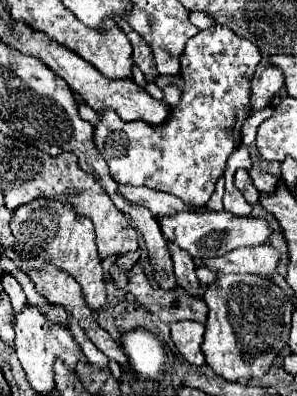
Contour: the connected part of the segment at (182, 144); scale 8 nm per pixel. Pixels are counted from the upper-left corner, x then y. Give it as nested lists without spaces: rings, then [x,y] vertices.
[[[213,25],[191,37],[181,57],[181,77],[185,81],[181,109],[175,109],[169,121],[161,125],[161,129],[153,129],[143,121],[125,123],[119,119],[119,115],[113,109],[97,111],[99,121],[93,127],[93,143],[101,153],[101,157],[107,161],[111,177],[117,183],[143,185],[155,191],[171,193],[179,197],[183,203],[187,203],[189,207],[201,209],[213,195],[215,191],[213,185],[221,177],[229,155],[241,143],[241,125],[253,111],[249,103],[249,83],[255,75],[255,67],[259,61],[261,61],[261,53],[257,45],[253,45],[249,39],[237,37],[231,29],[225,29],[221,25]]]

